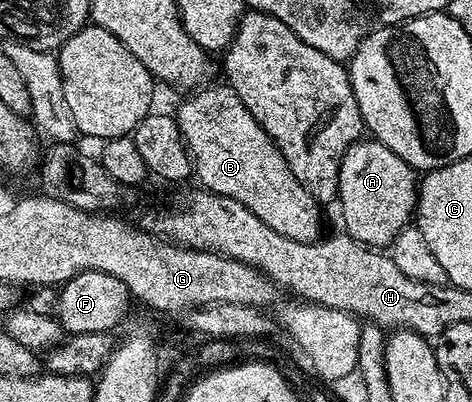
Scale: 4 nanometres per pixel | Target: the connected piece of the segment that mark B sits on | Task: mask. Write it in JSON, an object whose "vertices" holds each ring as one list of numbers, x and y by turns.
{"vertices":[[221,83,198,90,181,103,174,116,192,156,195,180,200,180,207,192,238,199,266,227,278,231,278,235,286,235,286,239,298,239,298,243,320,240,321,202,314,200,310,191,294,179,294,171,282,159,282,151,278,151,274,139,246,111,246,103,238,99,231,85]]}

